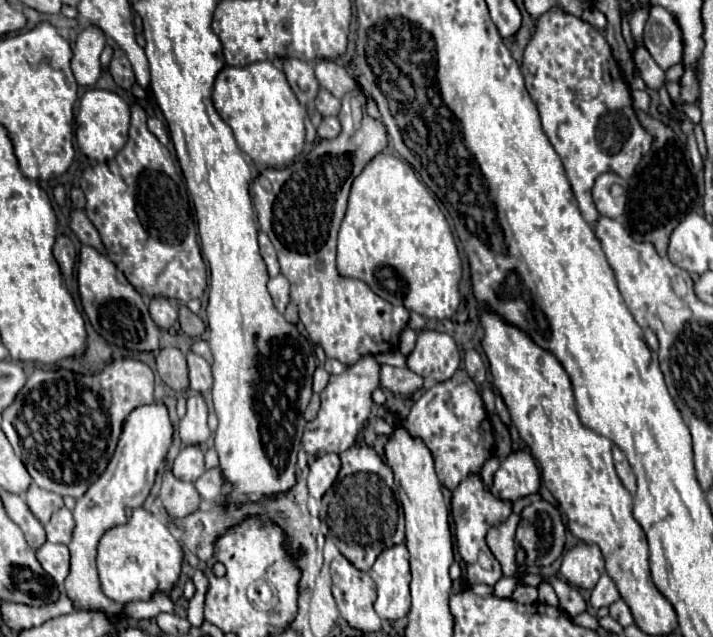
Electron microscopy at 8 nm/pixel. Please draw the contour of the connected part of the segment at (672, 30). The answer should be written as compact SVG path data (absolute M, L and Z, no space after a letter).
M655 6L649 10L643 42L649 54L653 56L653 60L663 70L681 62L681 54L683 54L681 30L665 8Z

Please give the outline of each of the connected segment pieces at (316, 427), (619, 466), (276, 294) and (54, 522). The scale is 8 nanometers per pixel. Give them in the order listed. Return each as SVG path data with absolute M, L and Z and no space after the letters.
M363 356L357 364L343 372L341 376L331 376L327 388L321 392L321 408L313 422L307 422L303 434L303 448L309 456L319 456L323 452L341 454L345 448L353 446L353 440L359 436L361 428L367 424L371 414L371 392L379 388L379 364L373 356Z
M613 446L613 462L615 462L615 470L617 470L623 486L625 486L631 494L635 494L635 474L633 474L633 470L631 470L625 454L623 454L617 446Z
M283 274L275 276L275 278L269 278L267 282L267 290L273 298L273 304L279 312L285 312L285 306L289 304L289 282Z
M61 508L57 512L53 512L49 524L45 524L47 530L47 540L49 542L61 542L61 544L69 544L71 542L71 534L73 534L75 522L73 522L73 514L67 508Z

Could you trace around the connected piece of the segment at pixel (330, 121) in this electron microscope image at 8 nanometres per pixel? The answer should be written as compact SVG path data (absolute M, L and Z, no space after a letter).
M337 116L323 118L323 122L321 122L319 128L325 130L325 134L323 134L323 136L319 134L319 138L335 138L335 136L341 132L341 124L339 124L339 118L337 118Z

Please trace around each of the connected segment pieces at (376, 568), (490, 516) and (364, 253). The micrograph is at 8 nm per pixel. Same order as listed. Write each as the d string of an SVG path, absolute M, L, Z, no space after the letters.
M397 544L381 552L369 574L377 586L375 612L385 620L399 620L407 616L411 608L411 572L407 546Z
M475 472L475 474L469 474L467 478L463 478L459 482L459 486L451 492L451 516L453 516L453 522L455 522L455 536L457 536L457 548L459 548L459 554L461 558L465 560L465 566L467 566L467 578L471 584L487 584L487 586L493 586L503 574L501 574L501 566L497 560L493 560L495 568L493 572L487 572L479 566L477 562L477 554L479 550L485 550L489 554L489 548L487 548L487 542L485 542L485 536L489 532L489 528L493 526L499 526L503 524L509 514L511 514L511 502L507 500L501 500L501 498L495 498L483 484L481 480L481 474Z
M381 152L353 180L347 214L339 230L337 270L343 276L365 280L383 300L415 310L425 318L445 320L455 314L461 300L459 280L463 276L459 252L448 221L409 162Z

